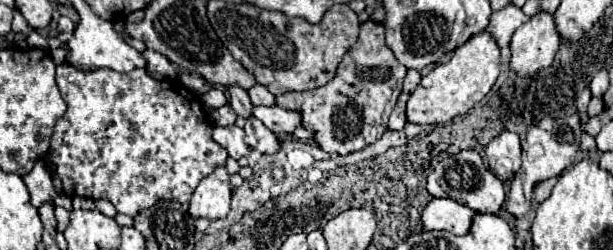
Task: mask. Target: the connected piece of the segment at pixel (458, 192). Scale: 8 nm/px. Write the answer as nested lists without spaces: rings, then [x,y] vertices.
[[[466,149],[466,151],[460,151],[458,155],[450,155],[442,159],[428,175],[426,189],[432,197],[448,197],[476,213],[490,213],[490,215],[496,215],[502,209],[506,199],[502,181],[488,169],[480,153],[474,149]]]

